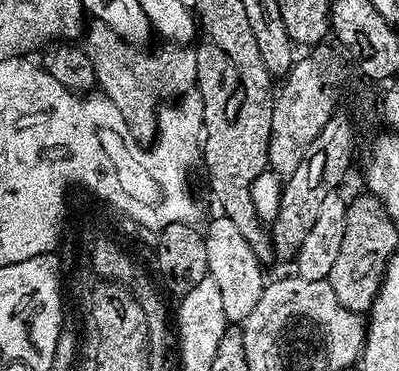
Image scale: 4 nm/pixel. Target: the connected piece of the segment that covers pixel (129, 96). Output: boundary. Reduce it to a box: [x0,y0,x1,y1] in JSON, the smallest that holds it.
[81,19,197,145]

